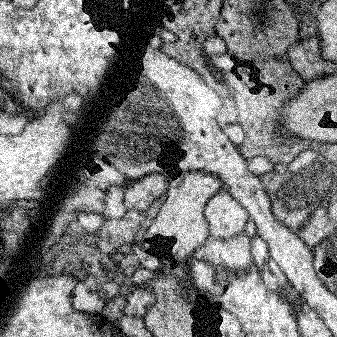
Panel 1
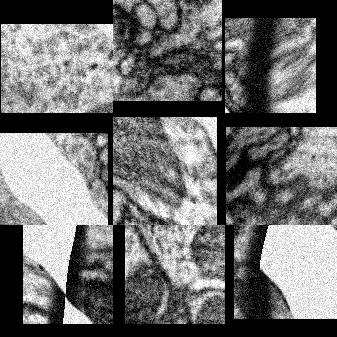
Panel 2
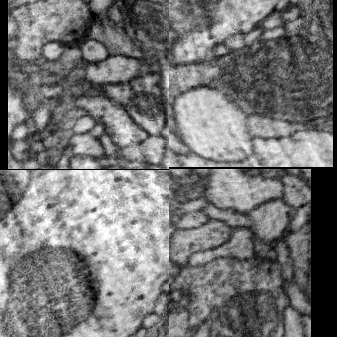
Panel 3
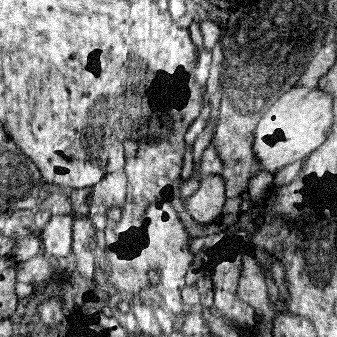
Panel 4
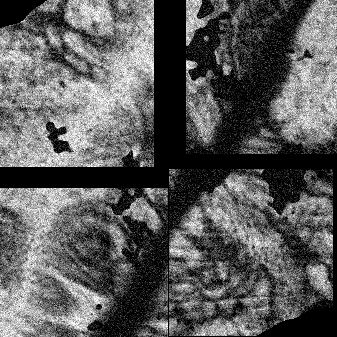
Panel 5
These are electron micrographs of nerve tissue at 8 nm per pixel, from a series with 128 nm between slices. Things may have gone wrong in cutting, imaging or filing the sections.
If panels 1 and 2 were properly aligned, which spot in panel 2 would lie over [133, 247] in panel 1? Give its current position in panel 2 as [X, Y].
[269, 178]

